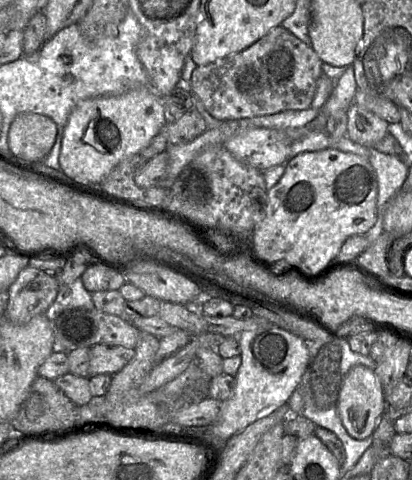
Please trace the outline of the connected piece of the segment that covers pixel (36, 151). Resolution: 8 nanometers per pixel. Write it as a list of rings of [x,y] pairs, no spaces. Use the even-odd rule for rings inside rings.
[[[22,112],[10,126],[10,151],[23,160],[42,161],[52,150],[56,134],[56,124],[50,117]]]

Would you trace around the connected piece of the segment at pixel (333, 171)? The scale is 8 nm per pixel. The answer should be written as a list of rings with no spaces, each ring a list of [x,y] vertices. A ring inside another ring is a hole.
[[[331,147],[321,151],[304,152],[286,163],[279,182],[268,190],[266,213],[253,232],[256,257],[270,264],[292,268],[313,277],[334,263],[344,242],[351,236],[366,234],[377,220],[376,174],[364,158]]]

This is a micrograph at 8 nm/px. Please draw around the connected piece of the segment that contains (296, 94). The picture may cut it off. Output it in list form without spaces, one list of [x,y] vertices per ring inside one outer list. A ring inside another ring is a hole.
[[[276,26],[248,48],[207,65],[197,66],[191,86],[195,99],[219,121],[236,121],[273,115],[288,110],[306,110],[312,105],[323,75],[323,62],[311,45],[298,39],[283,26]]]

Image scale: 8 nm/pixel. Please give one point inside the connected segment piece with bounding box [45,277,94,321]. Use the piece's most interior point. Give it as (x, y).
(74, 295)

